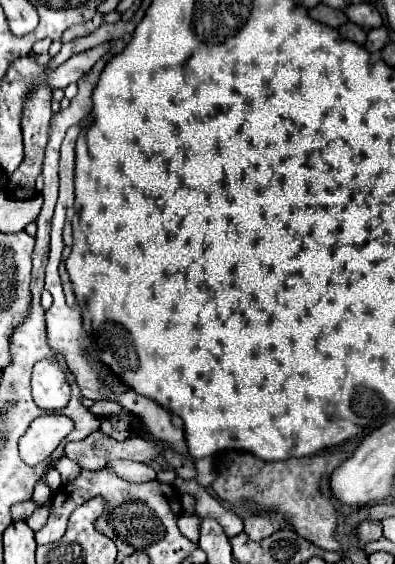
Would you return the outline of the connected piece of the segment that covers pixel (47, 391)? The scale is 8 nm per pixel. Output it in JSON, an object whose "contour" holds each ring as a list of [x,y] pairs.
{"contour":[[[54,358],[34,364],[32,370],[32,396],[34,402],[44,410],[64,408],[70,400],[70,386],[66,382],[60,364]]]}

